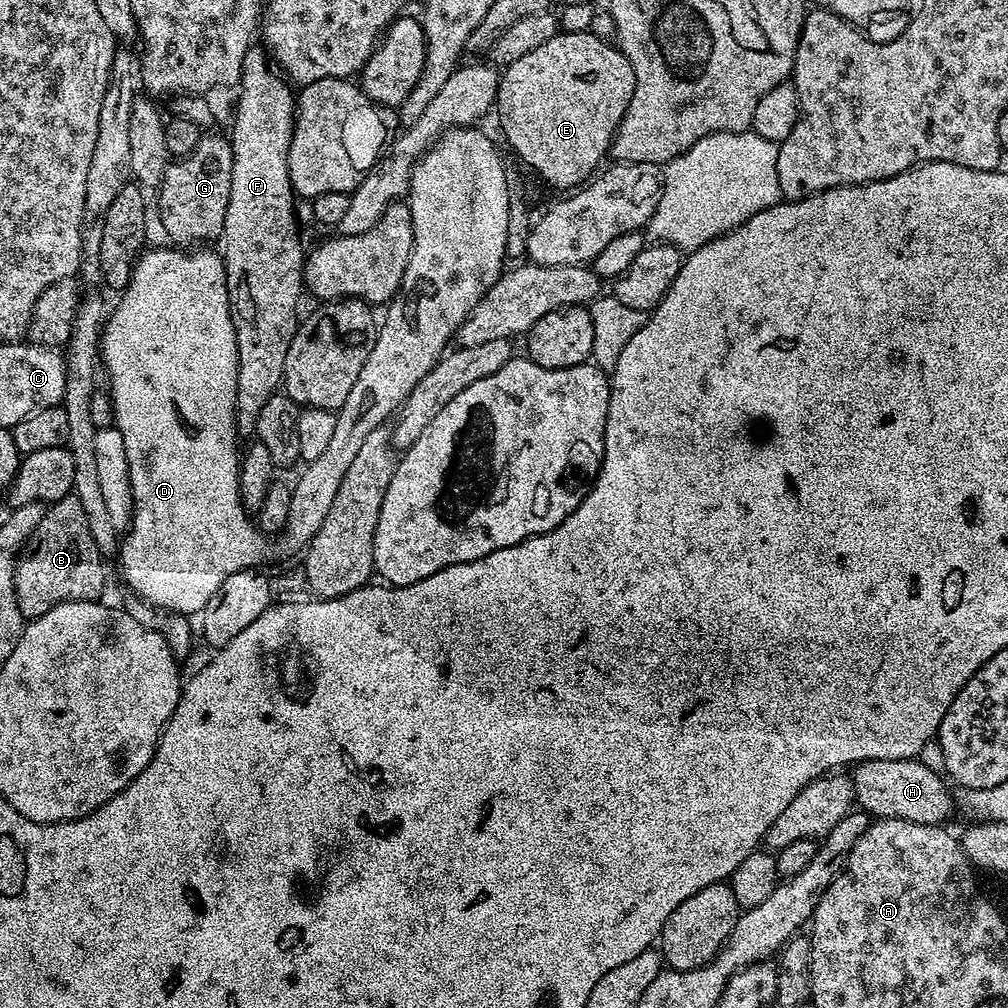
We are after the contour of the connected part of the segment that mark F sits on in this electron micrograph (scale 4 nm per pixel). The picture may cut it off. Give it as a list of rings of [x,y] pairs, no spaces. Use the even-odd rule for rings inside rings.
[[[249,48],[244,59],[244,74],[239,82],[235,120],[230,126],[234,174],[222,237],[222,243],[225,244],[225,248],[222,248],[224,269],[228,272],[228,287],[234,293],[232,321],[236,327],[240,359],[236,407],[241,423],[248,426],[255,425],[265,404],[284,383],[286,358],[298,331],[296,315],[300,312],[300,299],[304,296],[304,280],[306,284],[304,244],[300,241],[300,228],[296,225],[298,200],[292,191],[292,178],[288,169],[288,145],[294,130],[294,92],[292,96],[293,89],[289,81],[279,71],[272,72],[258,48]]]

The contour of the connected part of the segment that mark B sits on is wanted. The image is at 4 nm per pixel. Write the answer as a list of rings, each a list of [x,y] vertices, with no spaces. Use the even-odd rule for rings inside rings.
[[[76,495],[62,498],[47,509],[31,548],[28,560],[21,559],[16,569],[16,597],[26,618],[41,616],[66,602],[99,601],[103,597],[105,557],[94,542],[86,510]]]

